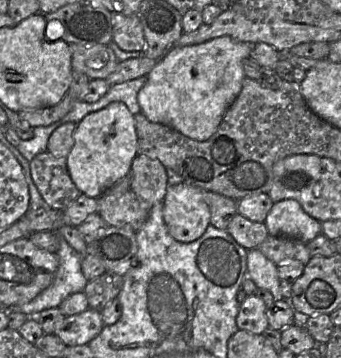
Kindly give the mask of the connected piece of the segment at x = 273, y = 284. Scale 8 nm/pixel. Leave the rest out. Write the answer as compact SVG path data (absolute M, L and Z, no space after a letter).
M258 248L247 251L247 276L255 283L257 288L271 292L275 301L285 300L288 303L280 289L277 265L265 257Z

